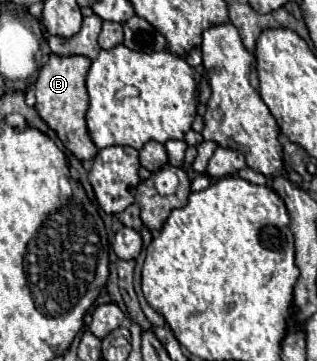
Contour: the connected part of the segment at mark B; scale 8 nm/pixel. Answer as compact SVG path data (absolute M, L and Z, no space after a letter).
M50 55L48 63L40 69L36 81L36 109L40 117L58 133L66 149L70 149L78 159L90 161L98 149L90 139L86 127L86 111L88 111L88 93L86 93L86 75L90 69L90 59L84 55Z

